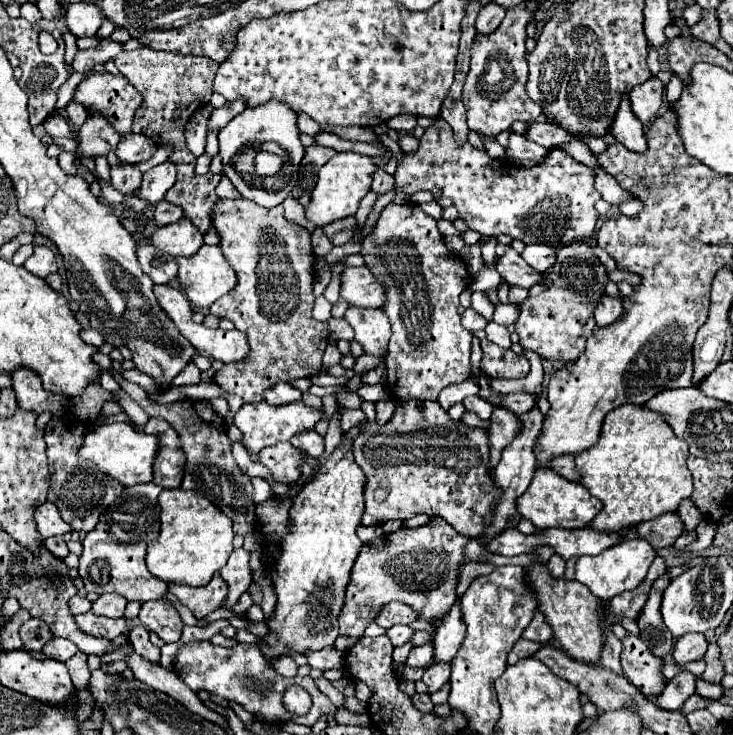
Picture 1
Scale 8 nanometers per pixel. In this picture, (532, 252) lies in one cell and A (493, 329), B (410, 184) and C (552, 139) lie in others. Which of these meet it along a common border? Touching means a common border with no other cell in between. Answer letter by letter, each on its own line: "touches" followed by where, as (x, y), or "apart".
A: apart
B: touches (542, 244)
C: apart

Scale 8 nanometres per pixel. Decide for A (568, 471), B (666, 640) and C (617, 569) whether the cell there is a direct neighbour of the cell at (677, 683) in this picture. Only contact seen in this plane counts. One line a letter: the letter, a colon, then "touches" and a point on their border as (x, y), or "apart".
A: apart
B: apart
C: apart

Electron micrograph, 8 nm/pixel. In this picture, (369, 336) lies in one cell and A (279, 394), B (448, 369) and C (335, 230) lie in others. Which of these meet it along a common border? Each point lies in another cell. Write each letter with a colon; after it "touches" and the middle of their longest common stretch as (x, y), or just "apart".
A: apart
B: touches (390, 329)
C: apart

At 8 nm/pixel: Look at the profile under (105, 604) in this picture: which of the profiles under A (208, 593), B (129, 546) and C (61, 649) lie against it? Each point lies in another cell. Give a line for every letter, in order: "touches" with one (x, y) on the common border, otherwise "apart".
A: apart
B: touches (115, 593)
C: apart

